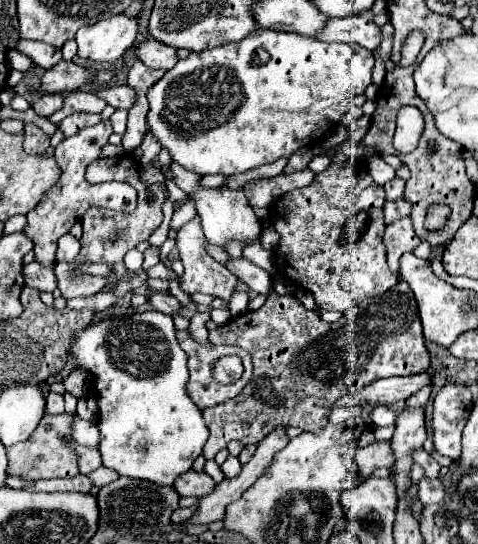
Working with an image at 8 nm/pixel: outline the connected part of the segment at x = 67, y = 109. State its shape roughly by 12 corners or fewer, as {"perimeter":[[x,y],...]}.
{"perimeter":[[93,92],[65,94],[65,104],[49,116],[59,124],[75,112],[103,112],[107,102]]}

